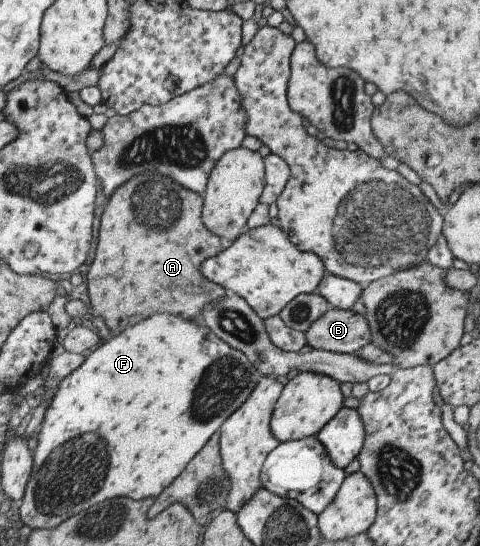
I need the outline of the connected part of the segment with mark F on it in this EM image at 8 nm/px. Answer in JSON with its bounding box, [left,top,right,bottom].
[19,314,261,530]

